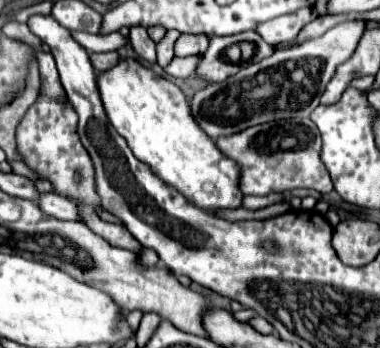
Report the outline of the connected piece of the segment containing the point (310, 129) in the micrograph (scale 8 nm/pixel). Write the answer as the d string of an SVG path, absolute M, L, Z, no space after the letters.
M311 119L261 123L229 137L219 137L215 145L225 157L239 165L239 185L243 195L285 193L291 189L315 189L319 193L329 193L333 189L329 171L321 161L321 135Z

